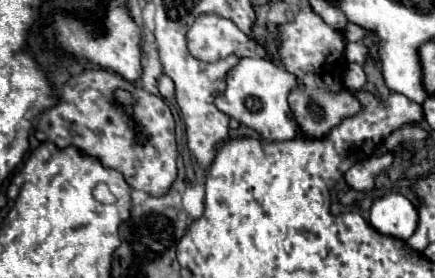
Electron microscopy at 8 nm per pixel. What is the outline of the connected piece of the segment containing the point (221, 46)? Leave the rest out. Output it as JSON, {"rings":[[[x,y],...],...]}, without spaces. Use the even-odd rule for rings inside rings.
{"rings":[[[202,16],[188,30],[188,48],[204,62],[216,62],[228,54],[266,58],[266,50],[244,34],[228,34],[228,20],[218,16]]]}

